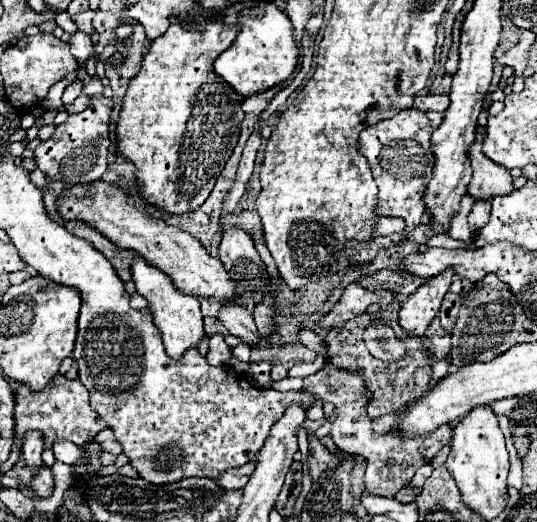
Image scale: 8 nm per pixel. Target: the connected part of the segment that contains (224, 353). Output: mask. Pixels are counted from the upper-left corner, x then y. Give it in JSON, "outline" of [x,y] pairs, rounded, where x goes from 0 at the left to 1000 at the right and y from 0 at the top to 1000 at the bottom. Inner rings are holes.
{"outline":[[[397,640],[393,651],[389,651],[389,670],[385,670],[385,693],[393,701],[415,701],[426,693],[426,663],[419,659],[415,644],[412,640]]]}

